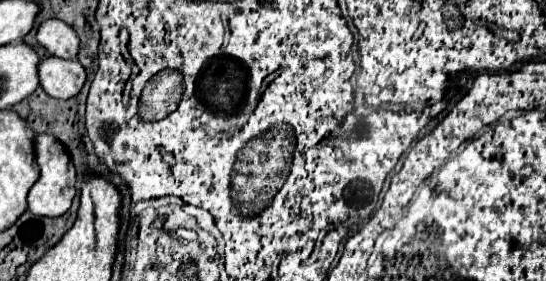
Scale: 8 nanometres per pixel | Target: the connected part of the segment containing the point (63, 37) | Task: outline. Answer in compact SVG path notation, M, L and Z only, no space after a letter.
M49 18L43 20L37 28L37 42L51 54L57 58L67 58L73 60L77 56L79 50L79 40L77 34L73 32L73 28L57 18Z

